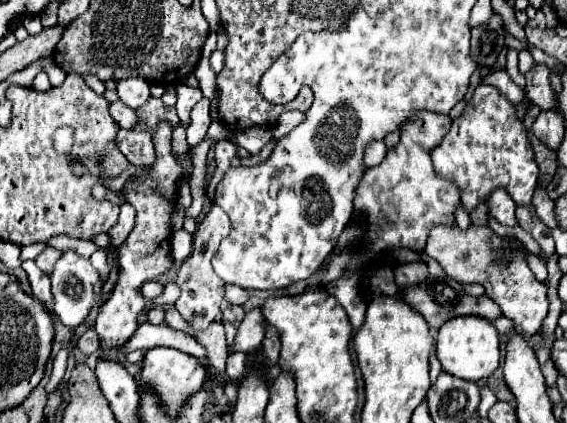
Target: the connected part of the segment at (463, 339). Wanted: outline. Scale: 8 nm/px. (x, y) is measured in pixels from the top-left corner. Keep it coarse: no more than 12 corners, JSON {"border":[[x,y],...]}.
{"border":[[456,317],[436,337],[442,371],[480,381],[500,365],[484,317]]}

